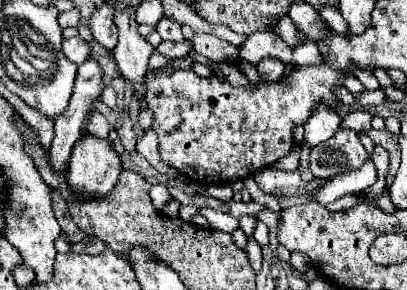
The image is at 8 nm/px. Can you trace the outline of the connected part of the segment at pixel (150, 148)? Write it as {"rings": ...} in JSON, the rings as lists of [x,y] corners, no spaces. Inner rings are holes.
{"rings":[[[147,130],[145,134],[143,134],[143,138],[137,142],[137,148],[135,148],[141,156],[145,156],[147,160],[149,160],[149,164],[153,166],[153,168],[157,168],[161,174],[167,174],[169,178],[173,178],[173,180],[185,180],[173,166],[169,168],[169,164],[167,162],[161,162],[161,156],[159,156],[159,140],[157,140],[157,134],[153,132],[153,130]]]}

